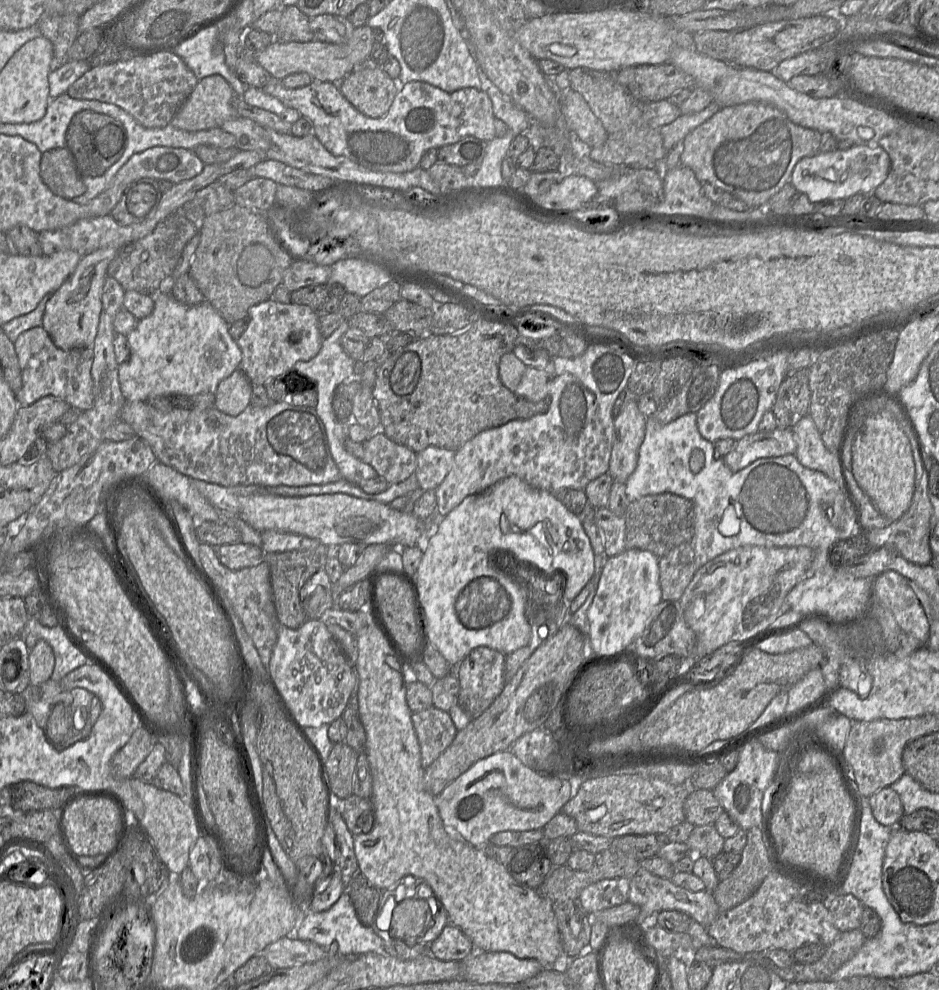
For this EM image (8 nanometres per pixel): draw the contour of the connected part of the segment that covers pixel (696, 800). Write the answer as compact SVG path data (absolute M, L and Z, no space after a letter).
M694 789L684 803L685 819L694 826L714 824L724 808L711 790Z

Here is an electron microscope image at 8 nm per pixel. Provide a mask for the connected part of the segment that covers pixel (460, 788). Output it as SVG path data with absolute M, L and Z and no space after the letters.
M501 751L476 762L435 796L435 803L447 831L455 832L470 845L480 849L499 832L543 829L571 798L569 777L559 772L539 773L525 766L512 752Z

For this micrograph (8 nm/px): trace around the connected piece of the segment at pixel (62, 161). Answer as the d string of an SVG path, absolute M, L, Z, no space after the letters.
M67 147L42 153L40 176L54 194L65 199L72 200L86 191L75 159Z

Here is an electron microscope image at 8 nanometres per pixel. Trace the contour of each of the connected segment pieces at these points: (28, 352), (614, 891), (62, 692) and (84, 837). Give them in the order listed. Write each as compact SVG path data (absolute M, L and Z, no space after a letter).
M42 326L22 332L14 342L22 373L22 386L15 394L20 405L30 405L46 396L58 397L72 409L85 411L94 404L93 379L91 375L94 360L93 346L70 350L58 348Z
M628 878L604 879L583 889L578 905L587 914L598 913L627 902L629 889Z
M47 680L38 685L29 685L21 693L26 702L26 711L35 718L49 742L57 749L63 749L85 738L101 712L100 700L83 688L62 689L59 681Z
M111 797L81 798L72 803L64 813L63 831L68 846L81 856L104 854L120 837L125 817L120 803Z

